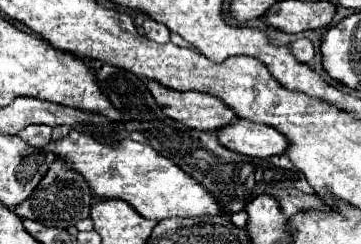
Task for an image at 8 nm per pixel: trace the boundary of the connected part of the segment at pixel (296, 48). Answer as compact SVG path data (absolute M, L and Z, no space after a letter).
M301 37L295 43L291 43L291 49L293 49L293 55L297 55L297 59L301 59L305 63L309 63L315 57L315 47L313 47L311 39L307 39L307 37Z

